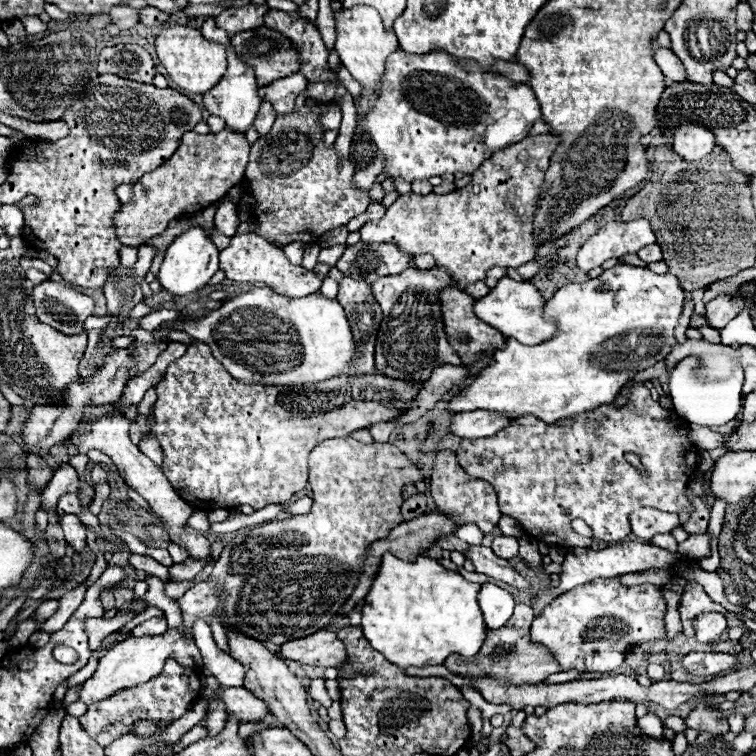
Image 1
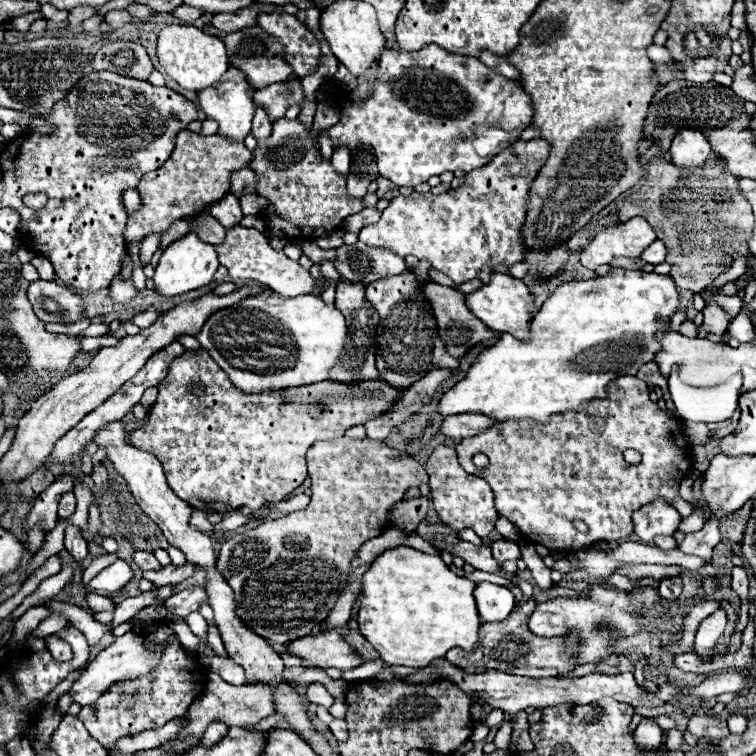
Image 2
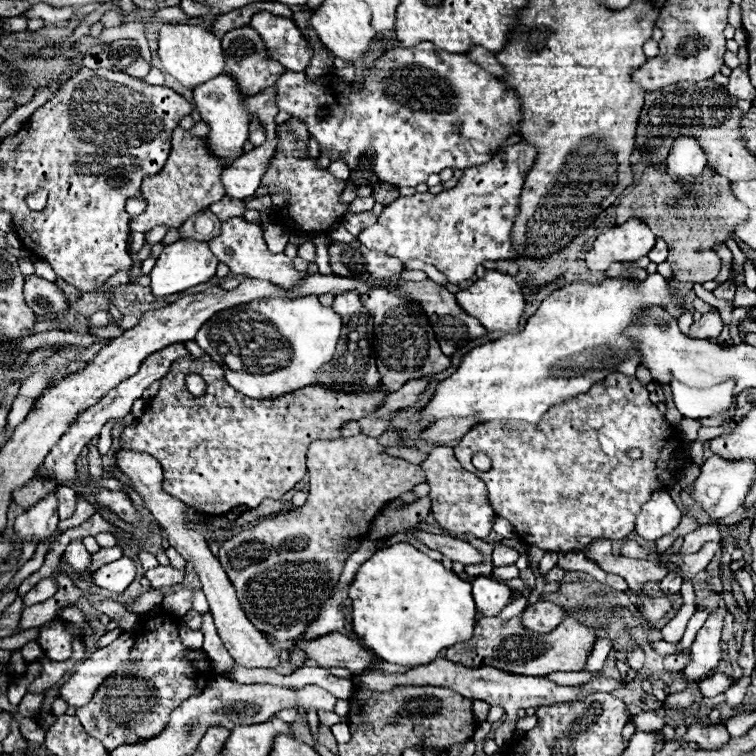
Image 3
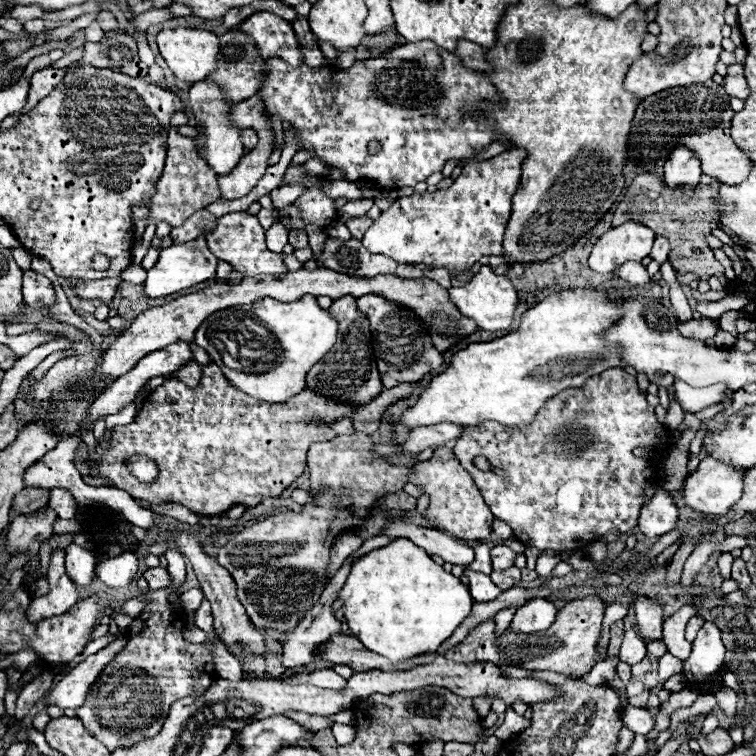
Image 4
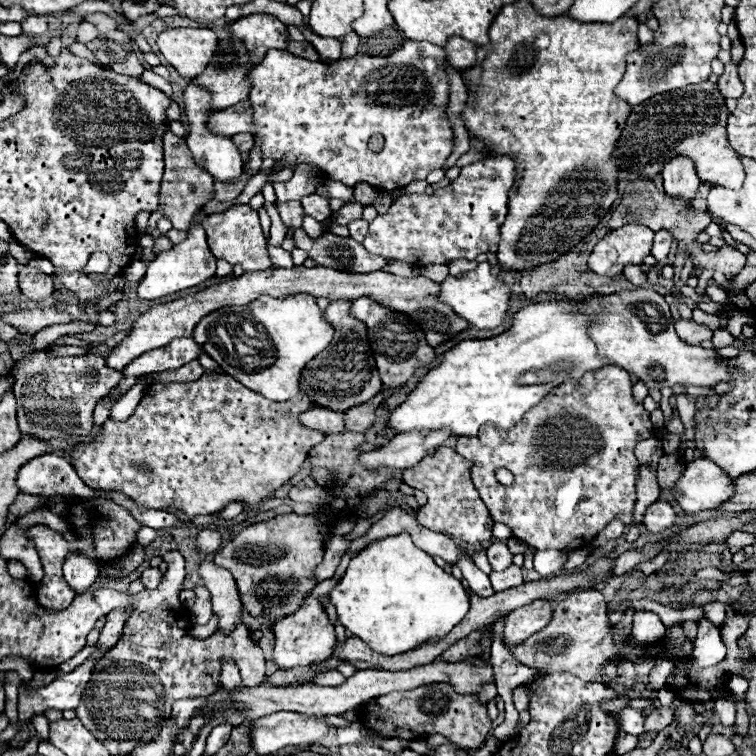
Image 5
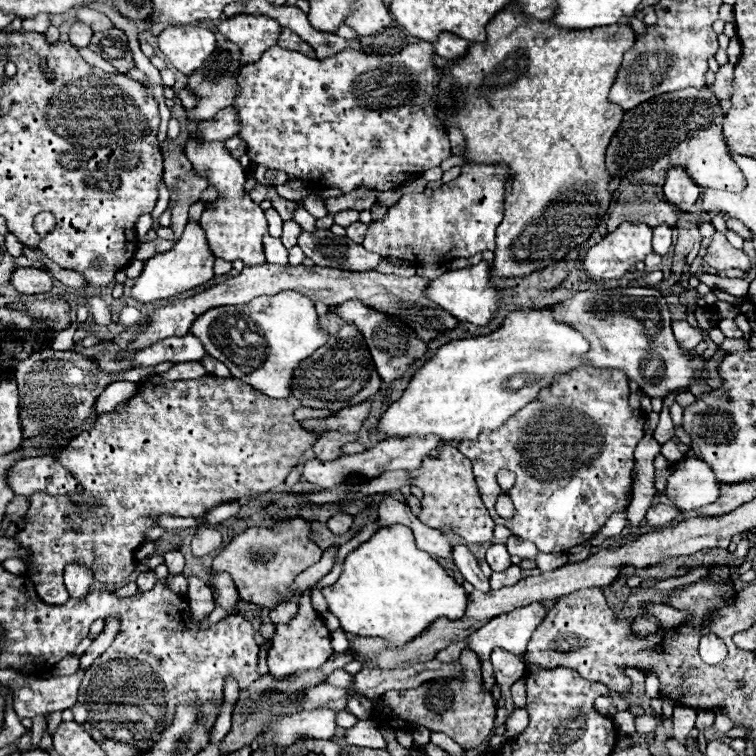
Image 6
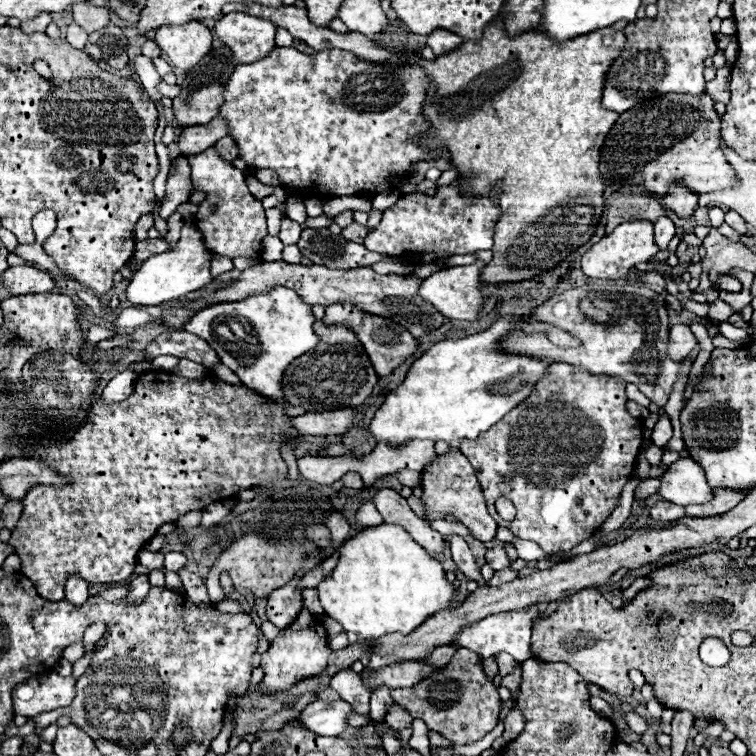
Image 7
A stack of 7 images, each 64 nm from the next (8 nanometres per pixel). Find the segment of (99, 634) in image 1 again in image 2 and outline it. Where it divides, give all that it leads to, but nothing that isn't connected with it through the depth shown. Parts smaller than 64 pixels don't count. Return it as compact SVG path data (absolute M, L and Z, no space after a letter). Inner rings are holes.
M48 600L44 606L48 606L50 612L66 612L68 620L72 620L72 624L88 638L90 646L98 644L100 638L112 630L110 624L100 624L92 614L88 614L86 610L80 610L80 606L70 606L58 600Z

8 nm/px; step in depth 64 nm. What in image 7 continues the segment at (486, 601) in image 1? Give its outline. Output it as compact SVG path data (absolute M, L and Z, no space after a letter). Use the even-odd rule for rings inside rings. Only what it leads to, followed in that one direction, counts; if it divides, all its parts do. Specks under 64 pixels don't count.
M458 534L450 536L450 550L452 550L452 558L454 558L458 570L464 572L464 576L470 578L470 580L474 580L478 586L486 586L486 580L482 578L480 568L476 566L474 554L468 548L468 544L462 540L462 536L458 536Z

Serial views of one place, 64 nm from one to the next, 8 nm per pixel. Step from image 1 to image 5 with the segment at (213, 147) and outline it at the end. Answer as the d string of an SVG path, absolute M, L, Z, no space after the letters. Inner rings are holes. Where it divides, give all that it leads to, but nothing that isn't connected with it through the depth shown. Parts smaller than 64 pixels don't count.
M170 130L164 136L164 162L166 162L166 168L164 168L164 178L160 182L160 194L158 194L160 206L162 206L164 216L172 222L174 228L186 230L192 216L206 202L214 198L214 178L206 170L200 170L200 166L196 166L184 138L176 136Z

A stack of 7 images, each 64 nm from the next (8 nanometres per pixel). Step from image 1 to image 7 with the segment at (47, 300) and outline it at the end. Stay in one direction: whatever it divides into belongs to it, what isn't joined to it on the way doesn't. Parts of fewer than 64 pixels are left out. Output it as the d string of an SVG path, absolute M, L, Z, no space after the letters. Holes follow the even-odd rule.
M10 266L2 276L2 284L16 296L44 294L54 288L54 280L46 272L32 266Z

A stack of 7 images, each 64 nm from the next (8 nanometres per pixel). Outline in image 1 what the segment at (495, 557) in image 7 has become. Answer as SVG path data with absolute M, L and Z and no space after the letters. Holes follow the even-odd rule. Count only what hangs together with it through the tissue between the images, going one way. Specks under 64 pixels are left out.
M496 536L494 542L492 542L492 550L496 552L496 556L510 560L510 558L518 556L518 538L512 538L512 536Z

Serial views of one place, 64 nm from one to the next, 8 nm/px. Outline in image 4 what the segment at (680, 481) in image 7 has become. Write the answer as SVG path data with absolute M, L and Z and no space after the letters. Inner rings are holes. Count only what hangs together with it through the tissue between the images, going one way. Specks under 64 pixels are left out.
M706 456L700 460L698 470L686 478L684 482L684 500L690 508L704 512L708 516L724 516L732 510L732 506L740 500L744 490L744 474L748 470L740 470L740 466L724 466L720 460Z

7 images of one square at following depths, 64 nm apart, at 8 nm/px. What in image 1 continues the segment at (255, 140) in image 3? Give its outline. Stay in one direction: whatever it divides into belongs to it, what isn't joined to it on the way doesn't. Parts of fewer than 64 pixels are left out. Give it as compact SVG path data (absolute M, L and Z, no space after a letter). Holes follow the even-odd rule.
M262 102L260 110L258 110L258 116L256 116L256 120L254 120L256 130L258 130L258 128L272 128L274 120L276 120L276 114L274 114L272 104L270 104L270 102Z

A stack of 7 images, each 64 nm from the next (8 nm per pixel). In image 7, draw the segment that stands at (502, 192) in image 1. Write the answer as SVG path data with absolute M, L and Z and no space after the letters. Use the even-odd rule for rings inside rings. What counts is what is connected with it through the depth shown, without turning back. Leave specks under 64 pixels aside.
M454 180L448 186L440 186L434 196L426 196L422 192L404 194L392 208L384 210L384 216L380 224L368 232L364 238L364 246L372 252L388 254L388 256L400 256L414 262L434 262L444 256L452 254L476 254L478 250L490 250L492 248L492 236L494 226L500 218L500 204L492 202L490 198L468 198L464 196L462 182Z

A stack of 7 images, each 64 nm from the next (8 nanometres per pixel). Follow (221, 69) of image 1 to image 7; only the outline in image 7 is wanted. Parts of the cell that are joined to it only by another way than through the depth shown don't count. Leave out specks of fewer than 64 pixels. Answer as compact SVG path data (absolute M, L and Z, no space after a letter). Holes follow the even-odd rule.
M202 22L182 26L160 26L154 42L164 50L176 68L194 68L212 48L212 32Z

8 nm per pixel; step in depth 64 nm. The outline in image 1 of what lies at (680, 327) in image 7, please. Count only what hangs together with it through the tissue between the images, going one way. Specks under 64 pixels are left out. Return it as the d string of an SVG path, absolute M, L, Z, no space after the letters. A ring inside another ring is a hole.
M720 294L706 304L706 320L712 328L722 330L746 308L746 296L742 294Z

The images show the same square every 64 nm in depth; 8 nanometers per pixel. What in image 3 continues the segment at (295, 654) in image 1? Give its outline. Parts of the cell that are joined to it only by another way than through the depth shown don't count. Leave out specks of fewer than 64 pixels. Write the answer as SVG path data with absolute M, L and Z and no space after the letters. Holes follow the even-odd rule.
M326 634L316 642L296 642L296 648L304 650L306 658L322 668L348 668L356 674L378 660L344 634Z

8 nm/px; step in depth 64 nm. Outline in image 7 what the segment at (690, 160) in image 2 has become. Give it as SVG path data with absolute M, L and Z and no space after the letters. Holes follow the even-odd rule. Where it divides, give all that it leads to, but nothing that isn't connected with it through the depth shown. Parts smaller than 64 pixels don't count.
M672 184L662 202L668 210L676 212L680 218L688 218L698 208L698 194L694 190L688 190L686 186Z

